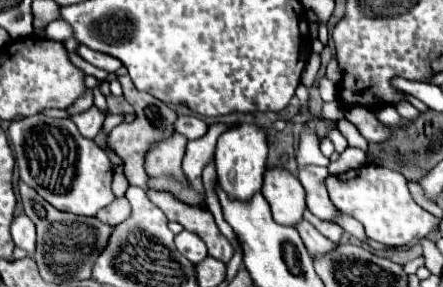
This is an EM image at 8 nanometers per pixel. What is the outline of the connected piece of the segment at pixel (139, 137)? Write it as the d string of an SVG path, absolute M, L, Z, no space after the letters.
M123 75L119 77L119 83L123 87L123 97L135 107L135 121L133 123L121 123L117 125L111 135L109 135L109 143L111 147L115 149L115 153L123 159L123 167L125 167L125 177L129 179L131 185L137 185L137 187L147 187L147 173L145 173L145 167L143 167L143 161L145 161L145 153L147 149L151 147L151 143L155 141L163 141L167 139L175 129L173 129L173 123L177 119L175 111L171 111L163 101L151 97L149 93L143 93L143 91L137 91L131 77L129 75Z

